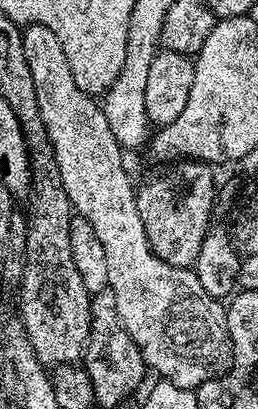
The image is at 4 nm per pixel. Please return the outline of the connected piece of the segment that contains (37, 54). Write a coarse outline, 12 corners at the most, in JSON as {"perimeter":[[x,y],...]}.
{"perimeter":[[47,26],[22,31],[35,98],[108,291],[160,379],[233,363],[226,305],[151,250],[104,107]]}

